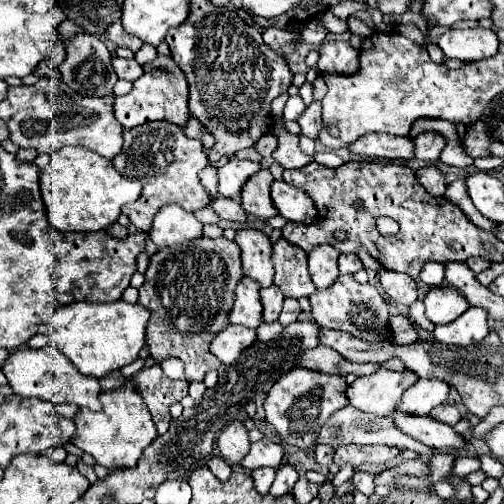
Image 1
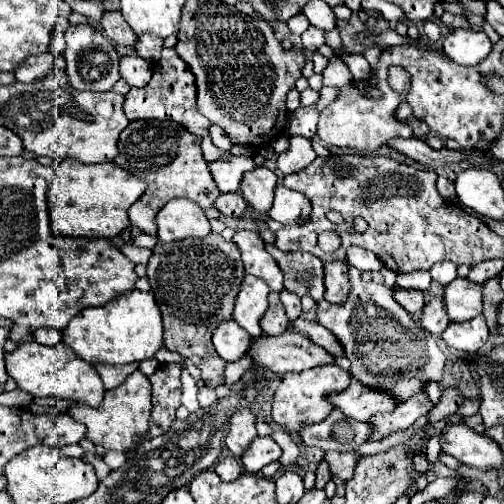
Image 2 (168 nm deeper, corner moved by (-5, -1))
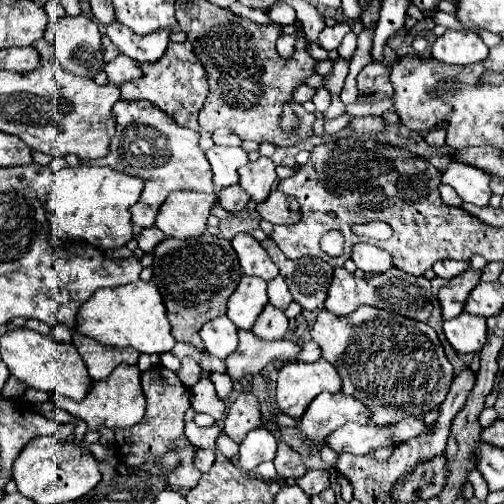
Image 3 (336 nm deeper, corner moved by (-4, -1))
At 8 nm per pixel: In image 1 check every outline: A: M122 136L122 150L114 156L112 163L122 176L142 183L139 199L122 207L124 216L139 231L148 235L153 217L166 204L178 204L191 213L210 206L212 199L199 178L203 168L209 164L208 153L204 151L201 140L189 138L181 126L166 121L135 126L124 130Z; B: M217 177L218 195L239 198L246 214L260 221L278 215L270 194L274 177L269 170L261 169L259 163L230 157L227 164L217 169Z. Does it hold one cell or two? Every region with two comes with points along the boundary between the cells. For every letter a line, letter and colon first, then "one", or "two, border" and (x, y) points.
A: one
B: two, border (260, 169), (241, 187), (239, 197)

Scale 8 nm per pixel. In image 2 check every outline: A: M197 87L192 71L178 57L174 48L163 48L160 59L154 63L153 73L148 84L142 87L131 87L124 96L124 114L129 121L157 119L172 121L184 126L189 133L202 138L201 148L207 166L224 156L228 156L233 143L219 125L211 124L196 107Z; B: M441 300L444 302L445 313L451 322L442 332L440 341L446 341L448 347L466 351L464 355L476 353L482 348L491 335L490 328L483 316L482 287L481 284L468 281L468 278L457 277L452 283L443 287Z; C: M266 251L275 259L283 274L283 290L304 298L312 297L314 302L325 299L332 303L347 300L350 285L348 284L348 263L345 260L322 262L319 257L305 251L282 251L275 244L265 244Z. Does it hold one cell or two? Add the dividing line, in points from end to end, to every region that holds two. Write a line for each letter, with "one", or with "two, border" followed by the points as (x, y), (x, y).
A: two, border (211, 124), (207, 128), (210, 140), (221, 150), (228, 152)
B: two, border (482, 314), (461, 322), (451, 322)
C: two, border (323, 262), (322, 282), (325, 297)

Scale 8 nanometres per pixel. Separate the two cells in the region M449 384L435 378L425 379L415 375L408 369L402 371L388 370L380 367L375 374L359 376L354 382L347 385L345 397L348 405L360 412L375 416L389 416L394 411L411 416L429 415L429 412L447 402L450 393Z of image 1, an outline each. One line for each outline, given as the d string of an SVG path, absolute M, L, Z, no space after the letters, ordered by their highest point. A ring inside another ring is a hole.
M380 367L375 374L359 376L347 385L345 397L348 405L360 412L380 417L389 416L394 413L406 390L419 377L408 369L396 372Z
M435 378L419 380L403 394L395 411L411 416L429 415L429 412L447 402L450 393L449 384Z

